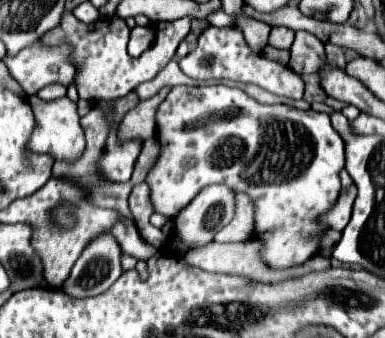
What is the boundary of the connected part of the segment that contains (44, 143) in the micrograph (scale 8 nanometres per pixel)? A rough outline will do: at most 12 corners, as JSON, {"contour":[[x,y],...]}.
{"contour":[[30,97],[28,153],[74,159],[84,151],[76,103]]}

